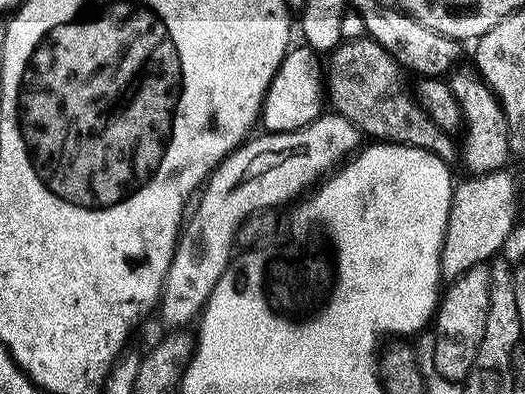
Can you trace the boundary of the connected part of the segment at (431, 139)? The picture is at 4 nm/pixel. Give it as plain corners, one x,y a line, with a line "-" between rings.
363,38
360,40
343,39
342,43
331,53
329,62
324,68
324,88
328,93
328,104
335,113
342,115
361,130
365,135
378,142
388,144
407,144
410,148
423,148
432,154
436,154
442,160
454,162
459,159
460,148
456,140
449,136
437,123
437,119
431,118
422,105
418,103
413,91
406,92
406,76
398,60
375,40

